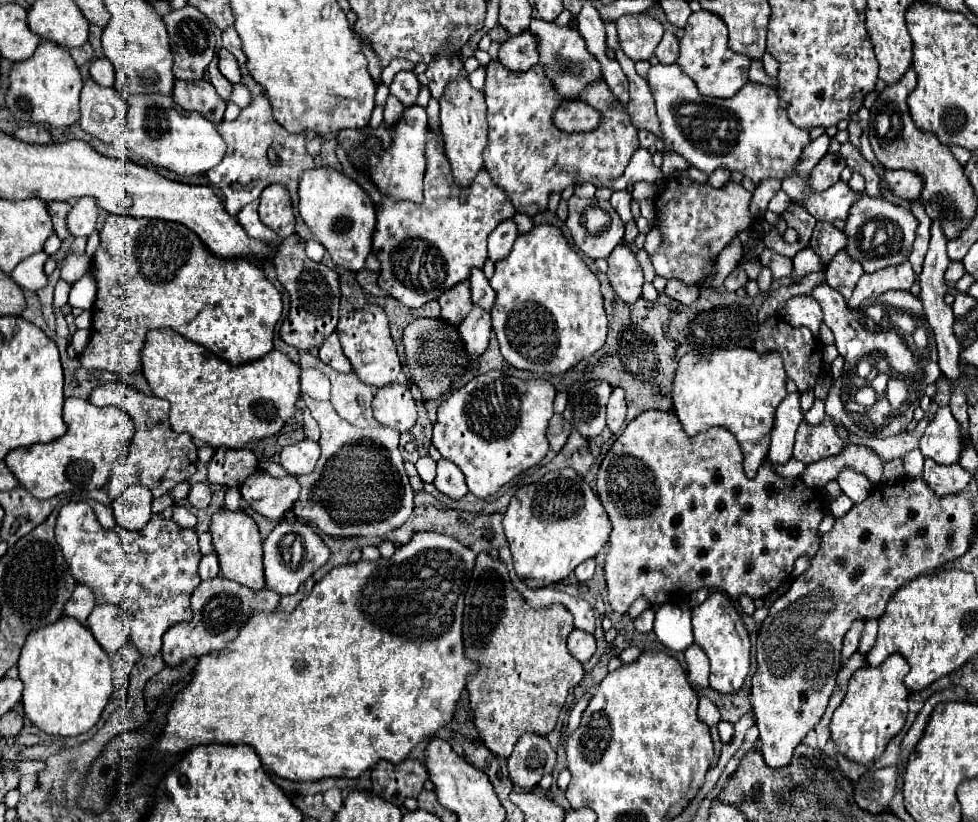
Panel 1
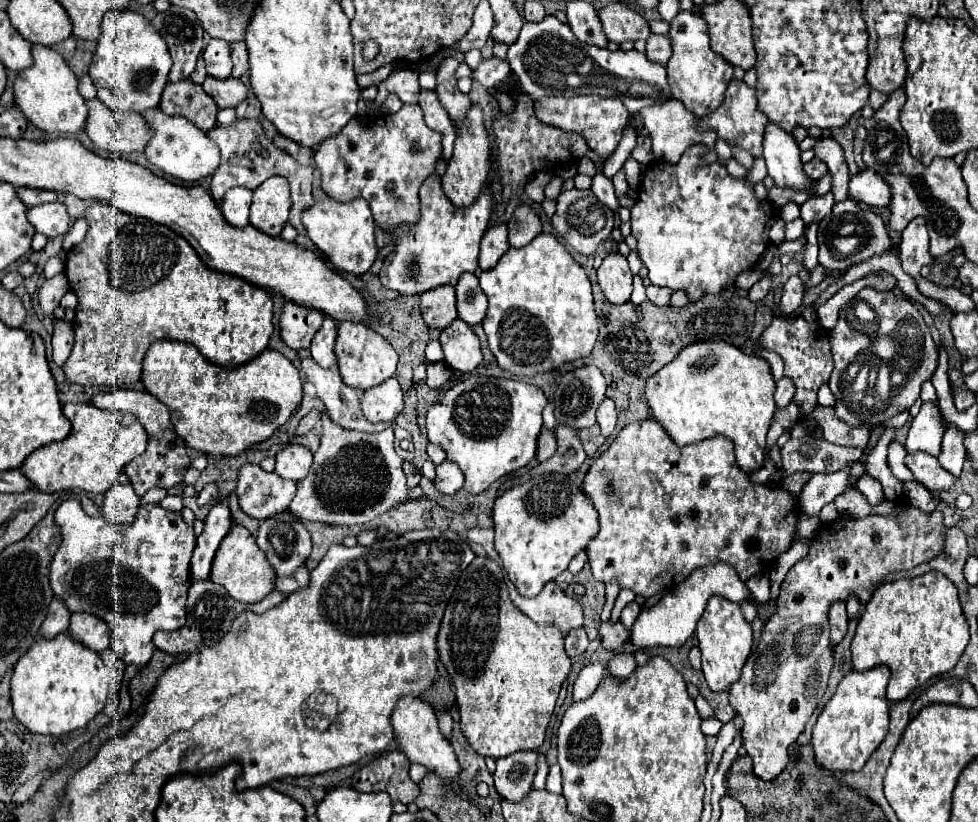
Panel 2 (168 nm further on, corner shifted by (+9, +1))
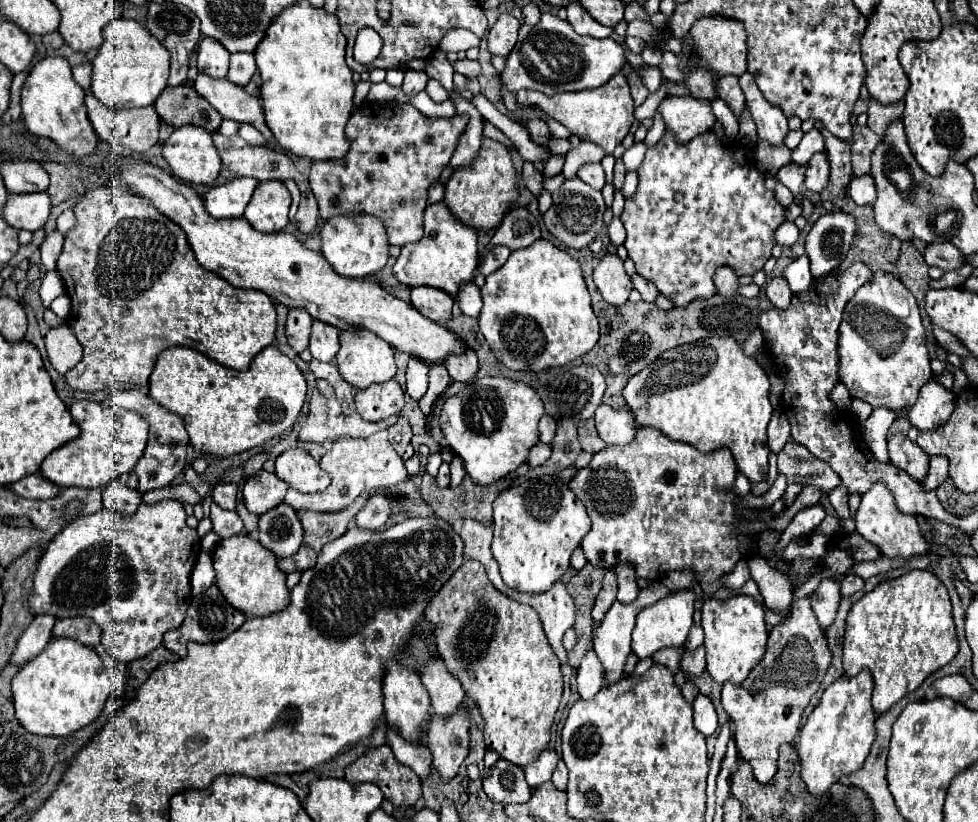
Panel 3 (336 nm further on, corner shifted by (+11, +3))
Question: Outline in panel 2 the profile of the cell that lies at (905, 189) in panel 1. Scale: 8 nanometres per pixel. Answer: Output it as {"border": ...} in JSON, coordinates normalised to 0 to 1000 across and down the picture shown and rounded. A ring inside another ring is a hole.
{"border":[[[891,204],[878,209],[868,219],[868,238],[887,251],[907,251],[909,234],[911,231],[907,231],[907,224]]]}

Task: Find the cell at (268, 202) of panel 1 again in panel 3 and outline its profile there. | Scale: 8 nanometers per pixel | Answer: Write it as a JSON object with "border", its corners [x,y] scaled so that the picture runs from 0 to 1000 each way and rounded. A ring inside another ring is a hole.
{"border":[[[283,219],[267,221],[251,253],[251,265],[265,282],[271,285],[287,282],[296,270],[293,265],[296,251],[298,251],[298,234],[289,221]]]}

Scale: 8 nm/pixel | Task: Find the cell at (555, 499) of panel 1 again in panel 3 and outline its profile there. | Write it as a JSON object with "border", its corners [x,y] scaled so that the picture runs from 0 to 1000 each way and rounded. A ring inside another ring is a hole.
{"border":[[[557,579],[539,584],[531,591],[514,596],[508,608],[504,611],[504,676],[510,684],[512,703],[514,708],[531,720],[557,720],[565,713],[567,706],[572,706],[578,693],[582,691],[584,672],[594,662],[596,652],[604,642],[602,625],[596,616],[596,611],[582,596],[578,586],[574,586],[570,579]]]}

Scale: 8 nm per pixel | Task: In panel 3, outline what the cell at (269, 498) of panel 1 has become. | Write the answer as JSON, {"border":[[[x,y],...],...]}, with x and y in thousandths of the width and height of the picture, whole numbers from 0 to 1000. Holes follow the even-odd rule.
{"border":[[[265,572],[263,577],[255,579],[248,589],[251,616],[259,625],[271,625],[289,611],[293,594],[296,589],[287,584],[283,577]]]}

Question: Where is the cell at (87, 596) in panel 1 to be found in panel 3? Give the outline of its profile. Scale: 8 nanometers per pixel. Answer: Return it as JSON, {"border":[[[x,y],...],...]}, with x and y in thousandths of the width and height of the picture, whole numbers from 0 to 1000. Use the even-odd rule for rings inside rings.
{"border":[[[44,747],[44,749],[36,749],[34,757],[30,759],[30,764],[24,769],[24,774],[17,781],[15,796],[11,800],[13,808],[24,810],[26,805],[30,805],[34,798],[38,798],[40,793],[44,793],[44,788],[48,786],[48,781],[54,774],[54,759],[58,757],[58,752]]]}

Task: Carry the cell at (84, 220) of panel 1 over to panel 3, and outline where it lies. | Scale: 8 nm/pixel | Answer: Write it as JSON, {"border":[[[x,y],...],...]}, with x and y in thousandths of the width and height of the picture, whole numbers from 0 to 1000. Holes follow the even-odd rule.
{"border":[[[48,234],[36,236],[9,236],[3,253],[3,263],[15,277],[24,280],[42,280],[52,260],[52,243]]]}

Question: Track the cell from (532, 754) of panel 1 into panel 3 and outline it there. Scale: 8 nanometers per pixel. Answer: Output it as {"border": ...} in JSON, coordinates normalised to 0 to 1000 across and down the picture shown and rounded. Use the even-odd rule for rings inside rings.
{"border":[[[510,922],[508,929],[498,939],[494,961],[504,976],[510,978],[533,978],[543,971],[543,959],[537,951],[535,934],[514,922]]]}

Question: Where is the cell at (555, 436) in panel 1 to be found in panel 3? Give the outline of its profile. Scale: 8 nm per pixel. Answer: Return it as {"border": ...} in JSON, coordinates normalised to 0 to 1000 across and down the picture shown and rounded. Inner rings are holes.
{"border":[[[549,538],[549,540],[543,545],[543,550],[541,550],[539,564],[541,564],[543,569],[547,569],[547,567],[555,564],[557,560],[561,560],[561,555],[563,555],[563,543],[561,543],[561,540],[555,540],[555,538]]]}

